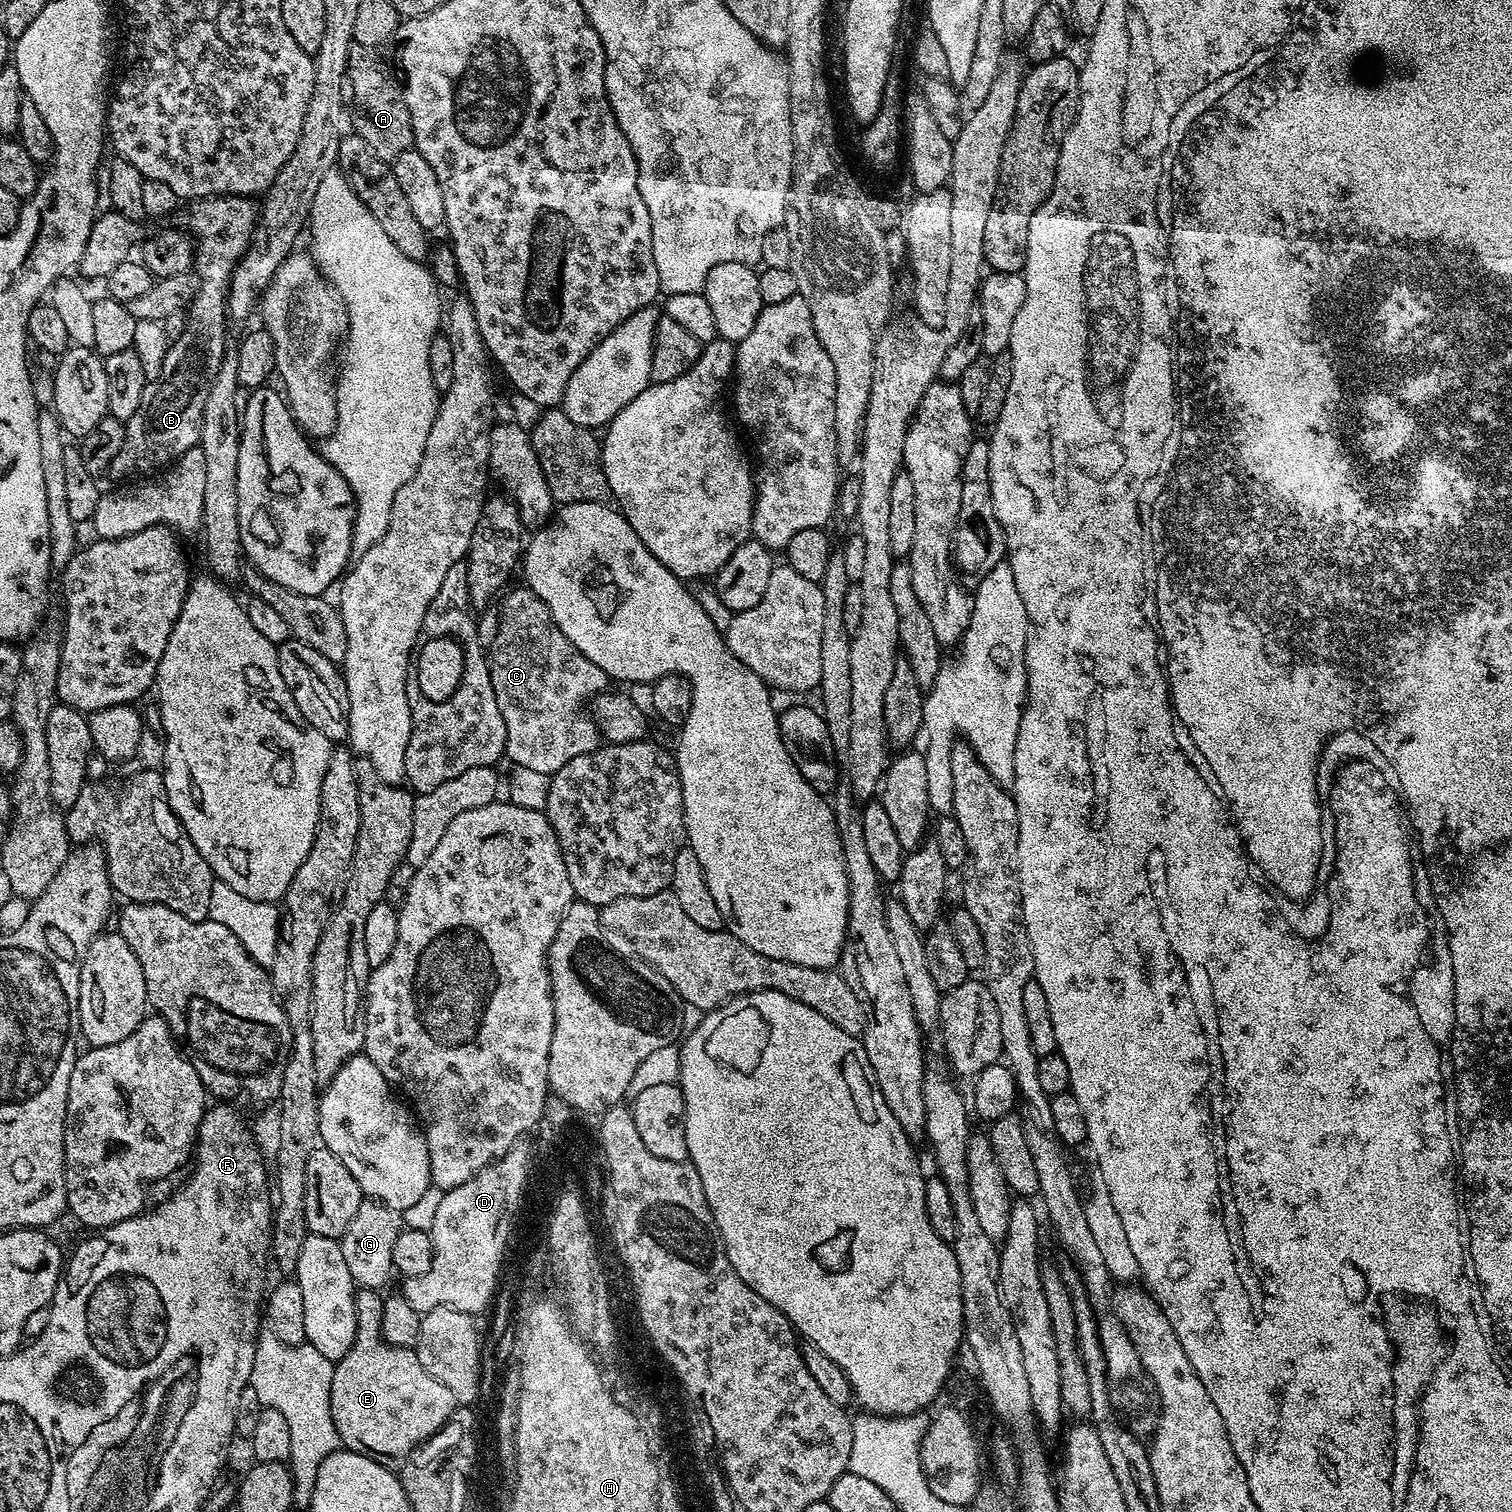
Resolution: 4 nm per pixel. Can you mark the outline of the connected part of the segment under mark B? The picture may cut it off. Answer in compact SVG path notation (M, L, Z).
M213 196L207 200L193 200L187 208L186 232L194 241L195 296L183 317L184 329L177 336L175 333L168 345L159 380L149 380L144 387L142 403L134 410L134 418L124 425L122 450L114 454L114 462L110 462L107 471L109 477L120 480L116 482L127 481L124 480L127 476L136 476L139 472L155 473L186 454L186 450L199 445L202 406L206 406L212 380L226 355L224 320L228 311L228 287L236 264L252 240L258 204L246 196Z

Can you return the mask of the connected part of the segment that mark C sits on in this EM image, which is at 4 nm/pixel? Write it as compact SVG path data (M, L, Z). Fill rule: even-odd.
M519 586L499 601L500 625L497 637L490 651L490 678L494 686L494 698L498 698L498 710L502 710L502 722L506 722L507 759L517 768L527 766L529 770L539 770L541 774L551 776L562 770L566 762L582 754L590 754L601 747L602 737L595 719L583 712L584 703L591 701L609 687L610 678L586 654L582 654L558 630L546 602L538 598L526 586Z

